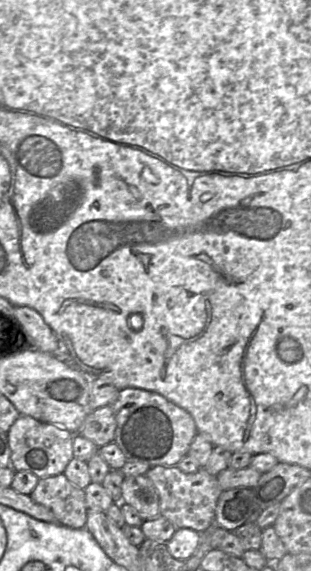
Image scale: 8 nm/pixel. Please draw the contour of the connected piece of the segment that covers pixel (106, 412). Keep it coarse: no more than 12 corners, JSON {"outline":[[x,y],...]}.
{"outline":[[111,406],[93,410],[79,435],[98,447],[114,441]]}

